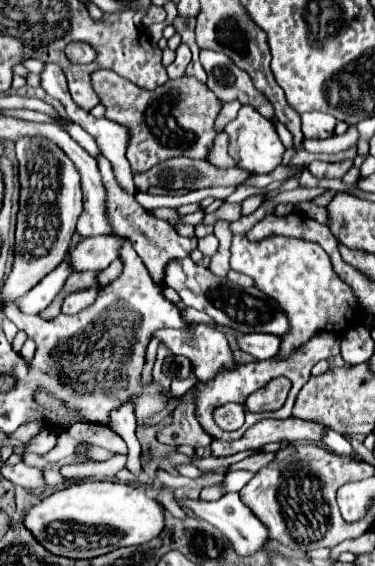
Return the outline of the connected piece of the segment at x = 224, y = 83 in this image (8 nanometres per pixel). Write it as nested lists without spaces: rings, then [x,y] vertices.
[[[201,51],[201,65],[207,71],[207,87],[217,95],[221,103],[239,101],[241,105],[251,105],[267,119],[273,117],[273,105],[255,89],[253,81],[237,69],[231,59],[217,51]]]

